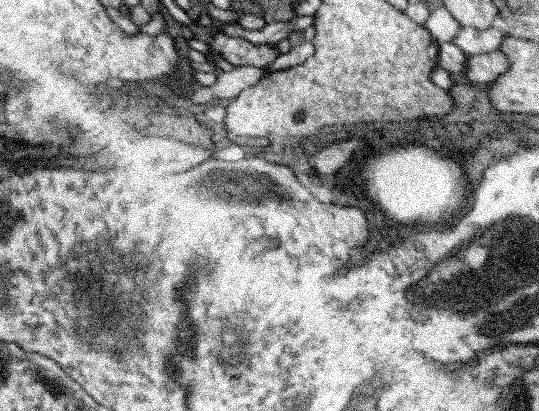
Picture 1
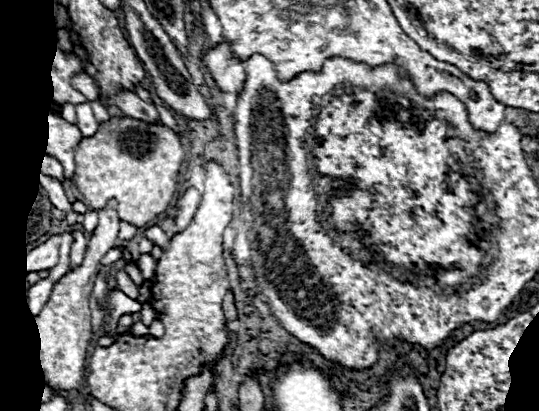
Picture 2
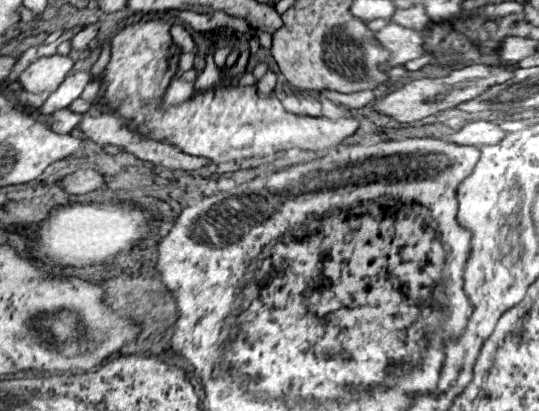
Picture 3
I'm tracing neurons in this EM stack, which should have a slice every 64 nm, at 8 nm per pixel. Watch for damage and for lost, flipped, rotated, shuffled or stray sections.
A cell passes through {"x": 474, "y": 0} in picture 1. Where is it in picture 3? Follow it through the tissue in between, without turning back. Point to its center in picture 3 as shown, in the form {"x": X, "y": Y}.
{"x": 45, "y": 75}

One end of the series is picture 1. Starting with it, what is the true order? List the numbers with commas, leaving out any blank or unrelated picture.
1, 2, 3

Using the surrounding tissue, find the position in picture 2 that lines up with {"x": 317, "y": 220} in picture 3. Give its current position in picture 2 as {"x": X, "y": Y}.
{"x": 309, "y": 202}

